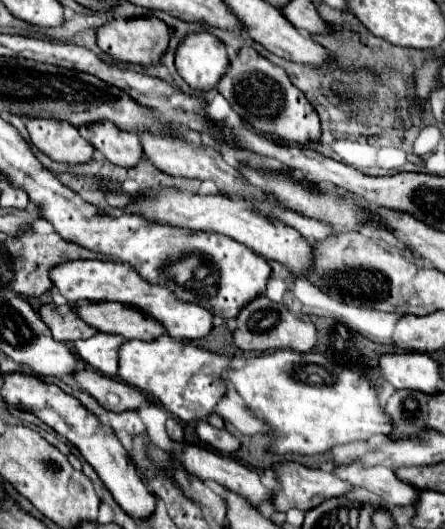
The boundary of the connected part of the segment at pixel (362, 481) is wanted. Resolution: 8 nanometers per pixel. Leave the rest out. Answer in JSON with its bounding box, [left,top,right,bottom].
[333,465,419,505]

